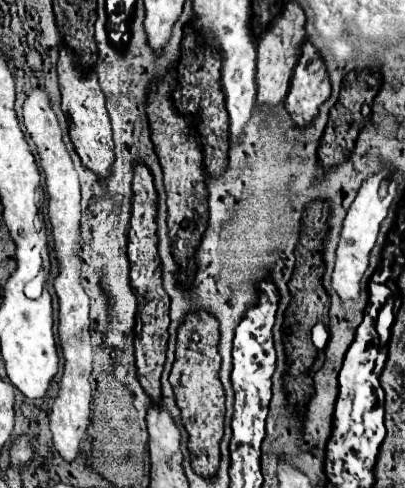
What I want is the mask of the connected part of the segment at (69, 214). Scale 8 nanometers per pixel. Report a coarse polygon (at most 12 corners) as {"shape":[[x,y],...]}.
{"shape":[[48,95],[24,125],[50,195],[64,373],[54,447],[78,455],[90,423],[90,297],[82,289],[80,185]]}

